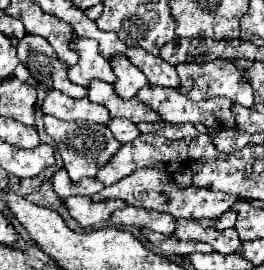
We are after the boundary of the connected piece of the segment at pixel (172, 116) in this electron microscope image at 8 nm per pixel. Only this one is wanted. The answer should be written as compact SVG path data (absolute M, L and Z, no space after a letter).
M145 85L137 93L137 99L147 107L151 107L161 117L161 121L167 121L167 123L175 123L175 125L201 123L213 129L235 127L229 99L213 97L213 99L195 103L189 97L181 95L177 89L167 89L157 85Z

